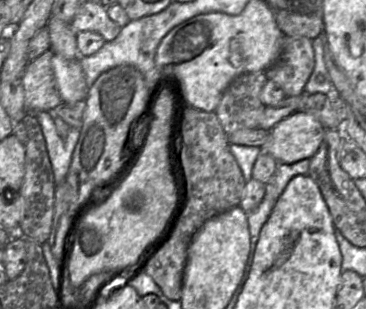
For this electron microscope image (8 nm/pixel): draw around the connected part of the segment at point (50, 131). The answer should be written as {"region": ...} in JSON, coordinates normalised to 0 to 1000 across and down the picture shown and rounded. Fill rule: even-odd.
{"region":[[[131,359],[93,362],[107,392],[123,447],[137,511],[148,589],[180,589],[180,570],[194,531],[197,498],[213,460],[219,417],[191,411],[180,443],[158,434],[145,372]]]}

